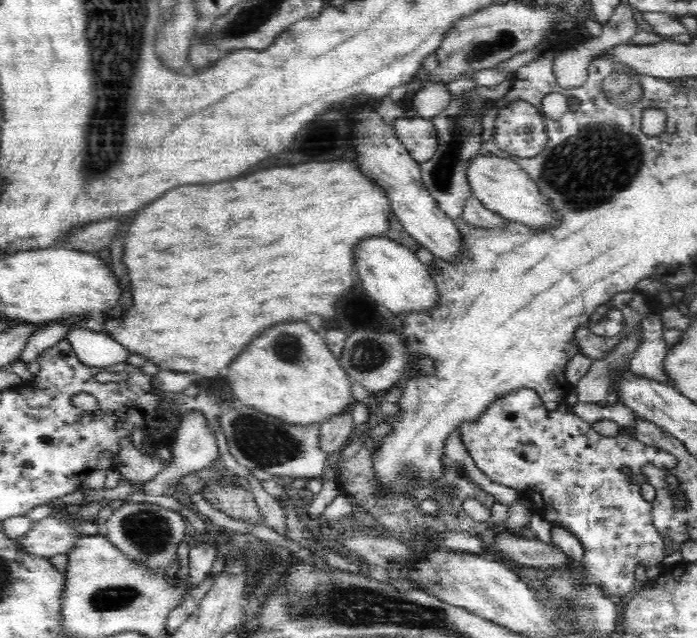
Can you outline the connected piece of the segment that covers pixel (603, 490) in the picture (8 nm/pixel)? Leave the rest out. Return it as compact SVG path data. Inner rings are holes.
M526 387L500 395L478 418L463 421L458 431L475 466L485 476L493 482L518 490L530 502L533 512L576 535L576 539L586 548L581 559L583 566L611 597L620 600L632 592L638 566L647 569L662 565L666 556L665 541L653 525L653 504L644 500L640 494L641 486L633 478L637 478L649 462L660 469L675 468L677 458L669 451L646 446L646 443L624 432L614 438L604 438L592 429L592 424L576 413L558 409L550 411L537 391ZM624 468L630 468L632 476L624 474Z

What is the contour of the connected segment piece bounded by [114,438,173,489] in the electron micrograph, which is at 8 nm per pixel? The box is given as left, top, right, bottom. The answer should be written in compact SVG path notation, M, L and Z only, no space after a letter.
M131 438L120 440L120 452L114 461L121 476L135 488L142 488L148 480L155 478L173 458L170 447L163 445L154 449L154 454L148 456L136 449Z

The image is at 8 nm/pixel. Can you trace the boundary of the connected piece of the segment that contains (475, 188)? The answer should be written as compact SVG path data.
M485 153L472 155L465 164L465 172L473 196L488 210L526 226L546 226L546 222L550 222L550 210L542 206L542 198L538 198L538 190L534 190L534 181L512 159Z

